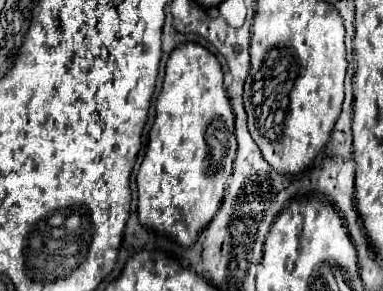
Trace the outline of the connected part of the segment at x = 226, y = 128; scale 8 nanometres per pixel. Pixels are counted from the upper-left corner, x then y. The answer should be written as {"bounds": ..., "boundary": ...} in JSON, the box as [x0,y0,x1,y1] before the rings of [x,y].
{"bounds":[137,42,237,248],"boundary":[[[197,42],[177,46],[167,60],[155,122],[137,174],[137,212],[143,226],[175,238],[185,248],[197,240],[199,230],[219,210],[231,174],[237,150],[233,122],[219,60]]]}

